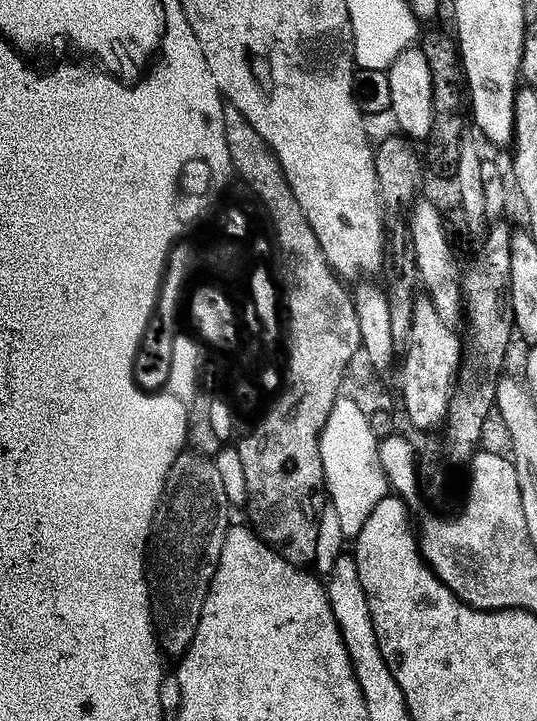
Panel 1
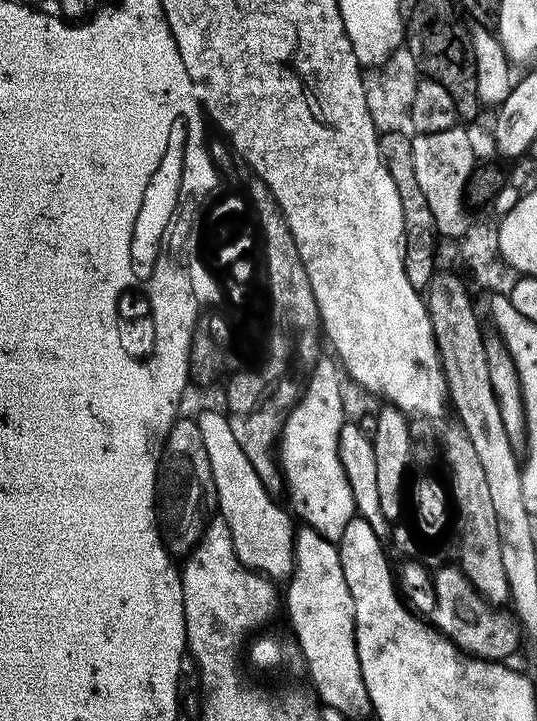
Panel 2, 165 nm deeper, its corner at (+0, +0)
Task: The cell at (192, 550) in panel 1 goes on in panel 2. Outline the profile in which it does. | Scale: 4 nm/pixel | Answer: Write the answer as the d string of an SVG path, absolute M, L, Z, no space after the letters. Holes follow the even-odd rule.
M189 426L185 432L170 434L170 438L163 443L160 462L156 469L156 490L159 493L159 515L163 523L165 520L169 524L168 532L166 528L167 547L172 550L175 548L195 549L206 521L213 515L216 504L216 487L214 478L210 474L210 458L206 458L206 446L202 446L202 434L194 426Z

